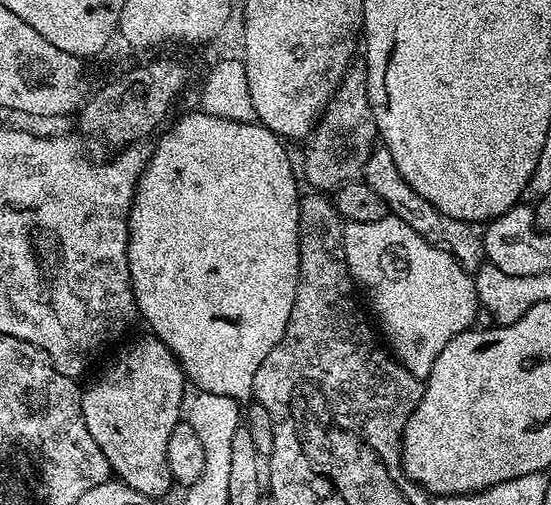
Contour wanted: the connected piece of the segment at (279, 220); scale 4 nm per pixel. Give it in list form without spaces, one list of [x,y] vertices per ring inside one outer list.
[[[196,108],[192,114],[183,114],[163,135],[158,135],[159,143],[150,151],[147,166],[135,189],[135,199],[129,216],[129,240],[127,259],[131,273],[131,287],[135,293],[135,304],[141,318],[151,325],[150,333],[173,352],[173,356],[183,369],[186,381],[196,387],[196,391],[217,396],[229,396],[236,400],[248,397],[253,388],[253,376],[261,368],[261,360],[273,352],[277,340],[285,336],[285,324],[289,324],[289,312],[297,296],[299,283],[299,200],[301,189],[295,183],[297,170],[291,167],[284,139],[279,138],[269,128],[259,125],[258,121],[238,122],[221,116],[208,114]]]

